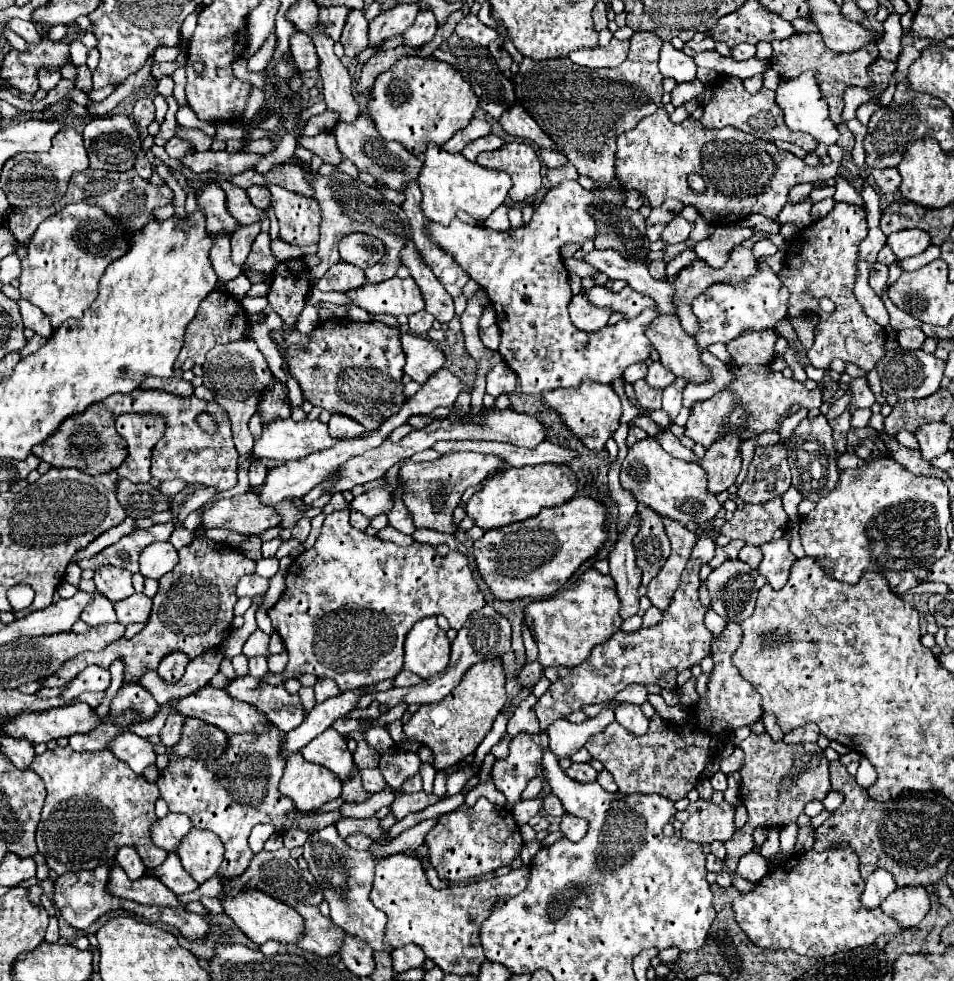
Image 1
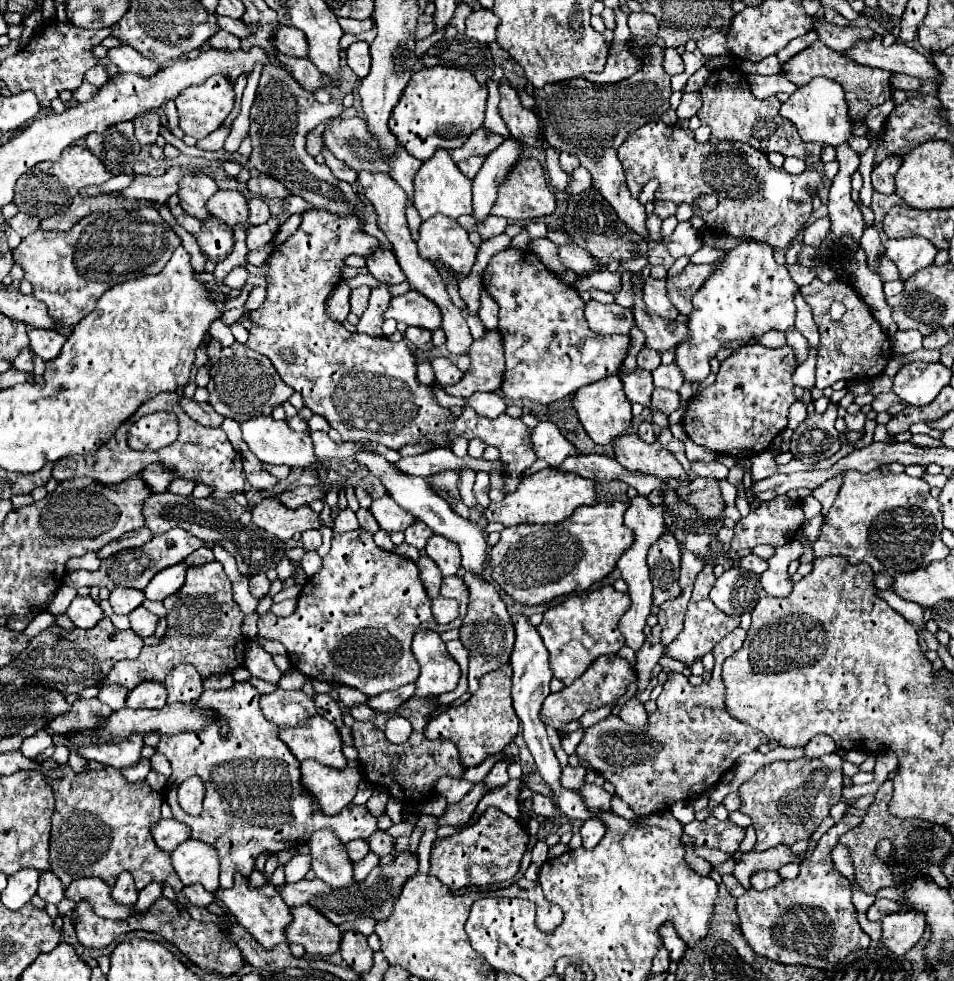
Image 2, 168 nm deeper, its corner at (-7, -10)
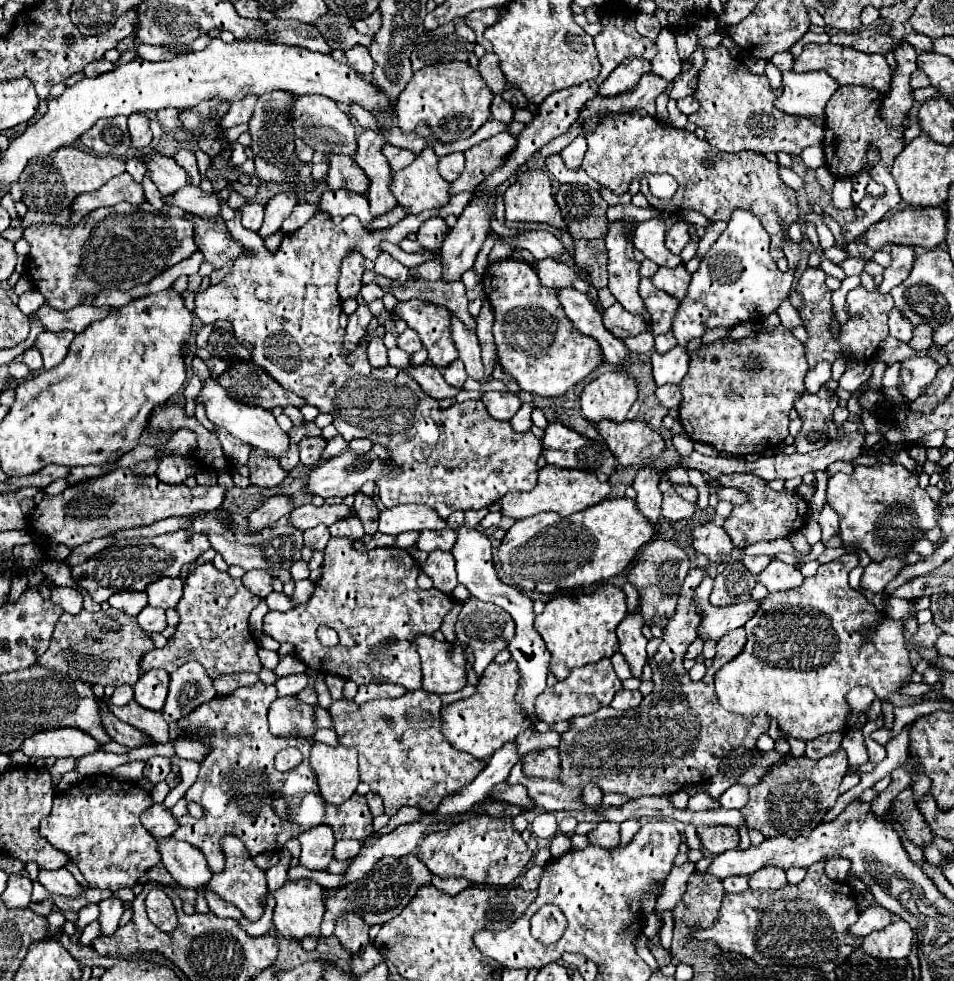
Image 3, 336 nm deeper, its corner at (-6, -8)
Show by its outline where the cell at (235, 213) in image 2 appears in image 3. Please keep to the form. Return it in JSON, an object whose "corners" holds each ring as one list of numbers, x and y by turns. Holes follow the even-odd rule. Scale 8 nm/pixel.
{"corners":[[186,185,178,193,174,193,170,197,164,197,164,203,182,207,184,211,200,215,200,217,204,217,204,215,206,217,216,217,216,215,220,215,220,207,222,207,222,199,218,197,216,191,204,193,196,185]]}

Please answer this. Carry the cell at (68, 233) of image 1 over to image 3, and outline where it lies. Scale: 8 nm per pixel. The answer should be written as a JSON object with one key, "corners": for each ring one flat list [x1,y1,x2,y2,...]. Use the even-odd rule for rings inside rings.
{"corners":[[148,201,140,205,118,203,114,207,104,207,88,213,80,225,74,227,60,227,60,225,32,225,24,229,24,239,30,243,28,265,30,275,34,279,36,289,44,295,46,303,58,311,74,309,76,305,90,305,96,299,100,289,132,289,136,285,148,283,158,273,166,271,168,267,180,263,182,259,190,257,198,247,194,245,194,225,184,217,170,217,164,211,156,211,154,205]]}

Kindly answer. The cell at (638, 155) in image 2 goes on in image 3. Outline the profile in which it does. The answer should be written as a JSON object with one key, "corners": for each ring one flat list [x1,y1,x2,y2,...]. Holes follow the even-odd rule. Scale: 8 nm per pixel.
{"corners":[[642,109,604,119,586,139,588,151,582,161,582,169,588,177,616,195,624,195,632,179,638,179,642,185,640,191,648,203,666,213,694,209,710,221,728,221,734,209,750,209,764,223,764,229,770,235,770,247,774,249,782,249,786,231,800,219,796,191,780,179,776,163,770,163,764,155,754,151,740,151,734,155,712,149,706,141,696,139,694,133,660,123],[644,173,670,173,680,185,676,195,672,199,654,197]]}

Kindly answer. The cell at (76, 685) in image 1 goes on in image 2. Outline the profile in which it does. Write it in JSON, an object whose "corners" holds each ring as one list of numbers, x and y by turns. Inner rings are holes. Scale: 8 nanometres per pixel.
{"corners":[[103,685,101,693,99,693,99,701,109,705,113,711,119,711,121,707,125,707,127,701,127,689,121,685]]}

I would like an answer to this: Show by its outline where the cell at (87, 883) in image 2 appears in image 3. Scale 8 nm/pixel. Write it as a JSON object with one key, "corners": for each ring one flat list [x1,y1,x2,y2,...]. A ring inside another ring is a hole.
{"corners":[[58,869,58,871,40,871,38,873,38,881,56,895,64,895,64,897,78,897,86,893,86,887,80,885,74,875,68,869]]}

